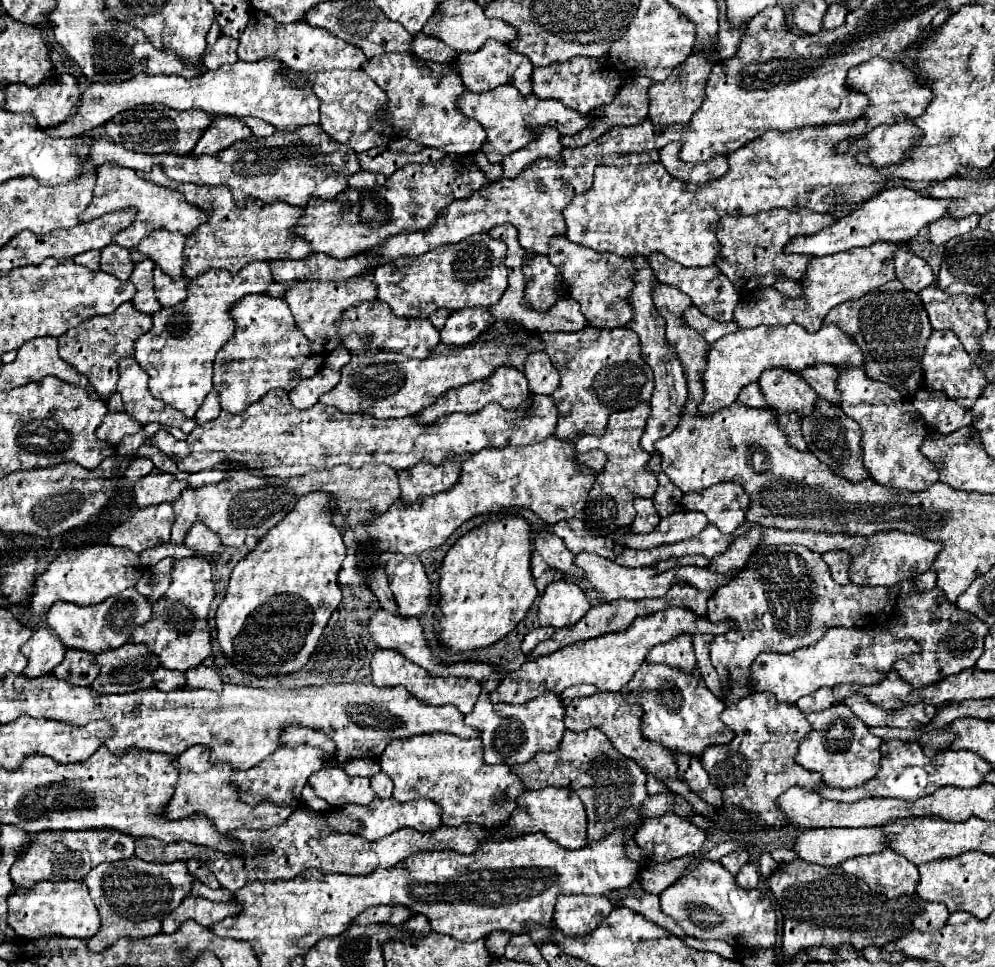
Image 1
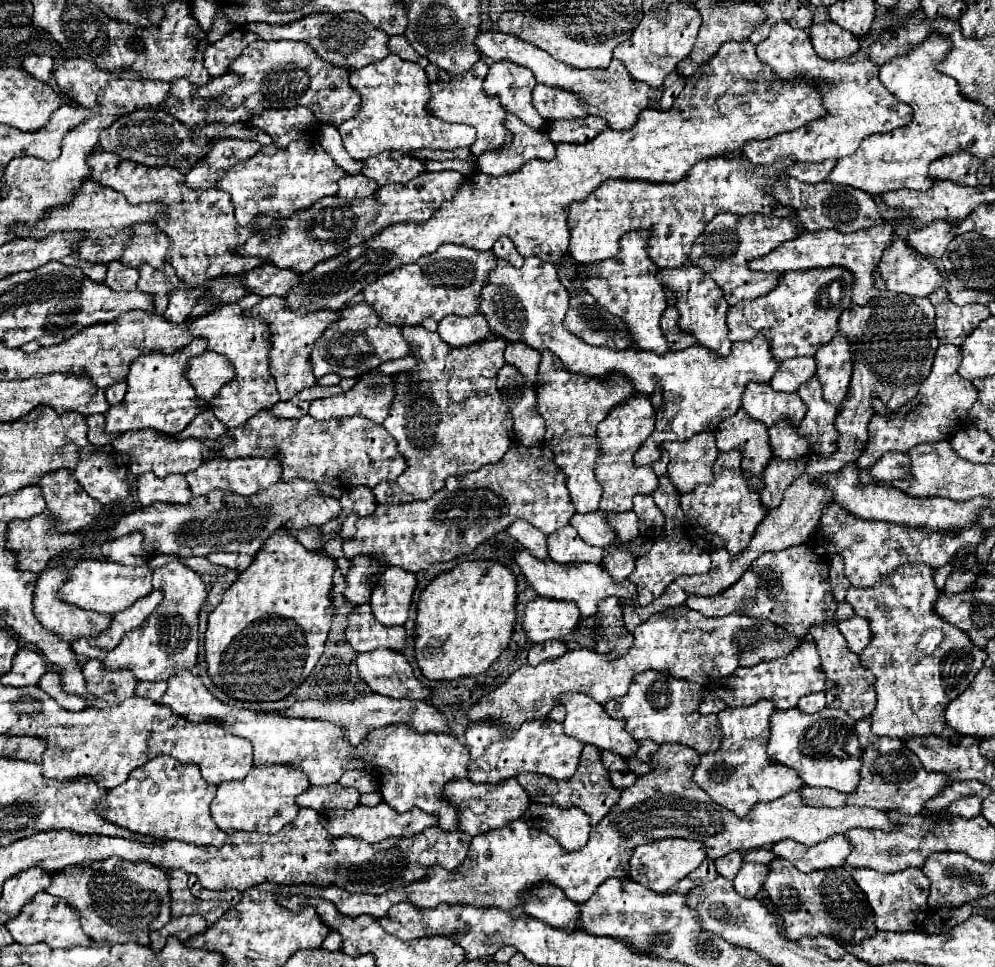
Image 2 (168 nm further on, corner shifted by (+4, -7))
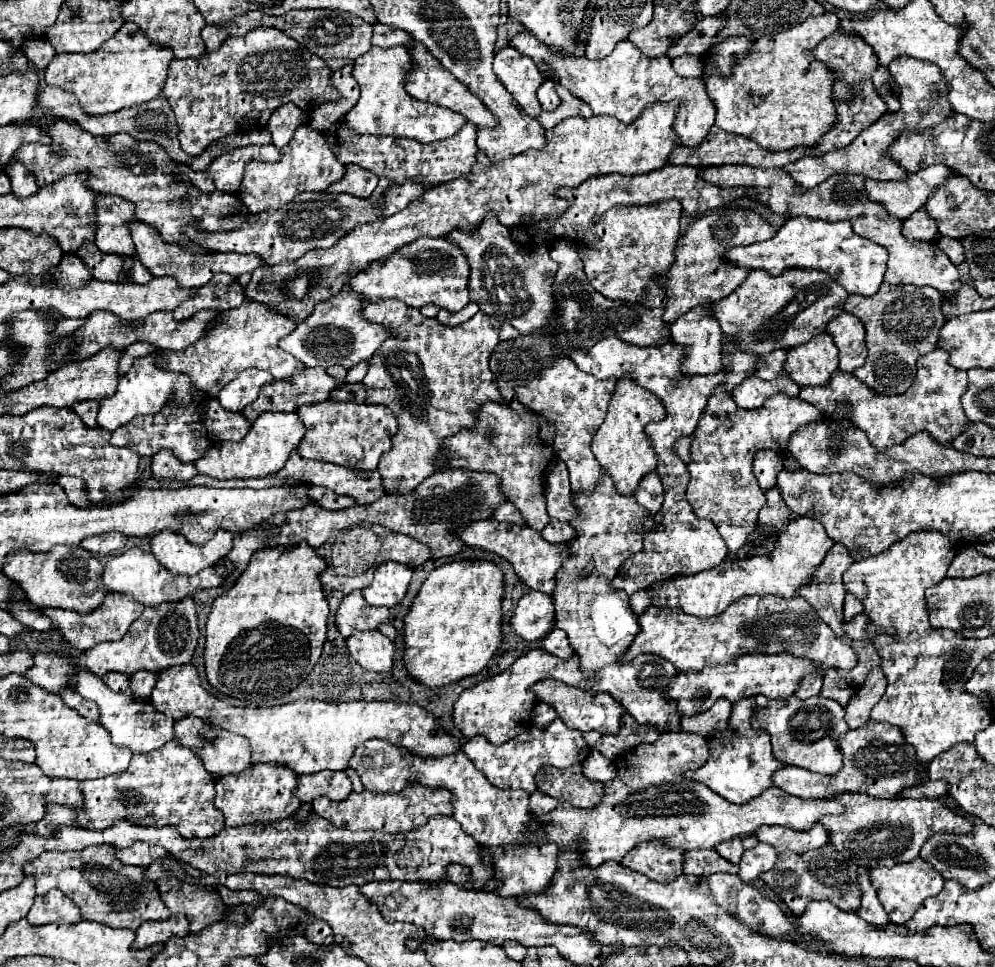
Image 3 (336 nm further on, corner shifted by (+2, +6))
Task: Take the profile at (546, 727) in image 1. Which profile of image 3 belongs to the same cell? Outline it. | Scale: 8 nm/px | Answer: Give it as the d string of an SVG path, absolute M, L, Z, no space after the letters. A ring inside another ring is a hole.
M554 720L548 728L532 726L502 746L490 744L488 740L484 740L484 736L474 736L464 744L464 754L474 762L474 766L480 772L484 772L490 784L494 784L496 788L504 788L504 790L520 788L520 790L526 790L528 794L536 790L534 776L542 766L570 768L574 764L582 764L588 758L588 752L590 748L586 740L582 738L582 732L566 728L562 720Z

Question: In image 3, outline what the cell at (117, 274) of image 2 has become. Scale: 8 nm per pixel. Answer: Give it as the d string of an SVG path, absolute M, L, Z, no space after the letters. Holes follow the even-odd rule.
M134 260L134 268L132 268L130 278L132 278L134 282L138 282L138 284L144 284L144 282L150 282L150 280L152 280L152 276L150 276L148 268L146 268L146 266L142 266L142 262L140 262L140 260Z

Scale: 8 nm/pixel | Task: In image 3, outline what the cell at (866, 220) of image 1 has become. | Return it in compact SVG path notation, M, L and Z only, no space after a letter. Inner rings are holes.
M792 216L774 238L750 246L730 248L730 252L726 252L726 260L742 268L764 270L770 276L778 276L790 268L822 270L830 274L832 280L836 280L848 294L874 296L882 284L888 254L886 248L878 244L866 244L866 238L856 236L846 222L822 222L806 216Z

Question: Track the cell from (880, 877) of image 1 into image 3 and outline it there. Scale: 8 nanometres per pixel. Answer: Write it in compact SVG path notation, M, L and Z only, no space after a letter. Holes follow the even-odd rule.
M920 858L898 864L894 868L872 868L870 878L872 878L872 886L878 894L880 904L884 906L884 910L888 912L894 924L904 924L906 920L910 920L914 912L922 906L922 902L930 896L936 896L944 886L944 878L938 876L938 872Z

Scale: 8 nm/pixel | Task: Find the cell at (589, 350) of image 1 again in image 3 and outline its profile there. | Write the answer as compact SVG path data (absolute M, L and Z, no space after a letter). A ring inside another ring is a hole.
M564 356L564 358L556 358L552 366L544 368L536 380L516 388L516 398L520 404L544 416L550 424L556 424L554 454L566 462L574 492L588 492L598 484L600 464L596 462L590 444L594 432L598 430L598 426L602 424L608 412L614 386L616 386L616 378L594 380L592 374L578 370L578 366Z

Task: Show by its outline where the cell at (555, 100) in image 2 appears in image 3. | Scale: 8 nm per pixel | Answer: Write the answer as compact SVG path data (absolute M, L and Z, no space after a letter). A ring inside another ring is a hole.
M546 80L546 82L540 86L540 90L538 90L538 100L540 100L540 104L542 104L544 110L556 110L556 108L558 108L560 98L558 98L558 94L556 94L556 90L554 90L554 82L552 82L552 80Z

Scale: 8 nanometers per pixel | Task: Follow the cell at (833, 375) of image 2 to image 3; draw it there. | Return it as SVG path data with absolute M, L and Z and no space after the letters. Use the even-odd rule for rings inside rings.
M842 312L838 318L830 320L826 332L834 336L834 342L840 350L840 370L853 372L866 362L866 346L864 346L864 324L848 314Z

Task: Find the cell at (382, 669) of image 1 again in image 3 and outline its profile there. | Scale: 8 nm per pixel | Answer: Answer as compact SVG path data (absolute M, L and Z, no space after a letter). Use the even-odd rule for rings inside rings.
M378 630L354 632L346 638L346 648L352 658L366 670L372 672L390 672L392 670L392 656L394 644Z

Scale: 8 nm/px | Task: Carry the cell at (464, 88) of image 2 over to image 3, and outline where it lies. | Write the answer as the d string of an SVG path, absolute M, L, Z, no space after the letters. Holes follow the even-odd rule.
M416 40L410 44L410 56L412 56L412 72L408 74L408 78L404 82L404 88L412 98L450 108L454 112L460 112L462 116L466 116L476 126L490 126L490 128L496 126L494 114L488 112L488 108L474 94L470 94L470 90L464 84L460 84L446 68L442 68L442 64L428 50L418 50Z

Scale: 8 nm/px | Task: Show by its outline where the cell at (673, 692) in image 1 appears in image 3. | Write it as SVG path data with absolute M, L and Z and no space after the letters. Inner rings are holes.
M606 472L600 474L600 482L592 492L572 492L572 498L580 514L570 520L570 526L574 526L578 536L570 540L570 560L566 560L556 576L556 590L552 594L556 626L568 634L580 658L582 672L594 680L592 692L612 694L638 724L652 724L660 732L678 732L680 714L662 694L674 678L676 668L654 654L642 654L630 662L622 660L640 632L640 624L630 608L628 594L610 588L610 580L618 574L622 562L642 550L644 534L654 526L654 516L650 516L634 496L622 496ZM590 564L592 570L586 572ZM582 572L586 572L586 576L582 576Z

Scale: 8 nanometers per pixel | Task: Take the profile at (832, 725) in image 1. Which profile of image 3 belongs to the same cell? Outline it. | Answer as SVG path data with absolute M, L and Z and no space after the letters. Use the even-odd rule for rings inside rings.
M766 696L754 698L754 728L766 730L772 736L772 750L776 760L798 766L818 774L836 774L842 768L842 754L838 750L838 736L848 730L844 708L824 696L800 700L796 696L784 700L770 700Z

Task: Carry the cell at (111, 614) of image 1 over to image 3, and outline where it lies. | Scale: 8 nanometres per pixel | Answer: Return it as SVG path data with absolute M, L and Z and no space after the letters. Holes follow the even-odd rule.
M58 546L48 552L10 552L2 572L20 584L26 598L42 608L68 608L76 612L90 612L104 598L102 562L84 548Z

